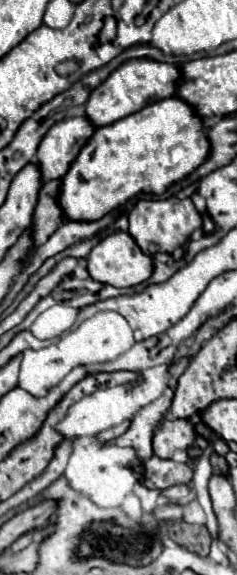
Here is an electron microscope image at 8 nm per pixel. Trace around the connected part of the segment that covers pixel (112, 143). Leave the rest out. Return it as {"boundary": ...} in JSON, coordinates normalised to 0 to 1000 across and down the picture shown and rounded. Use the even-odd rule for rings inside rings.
{"boundary":[[[696,170],[679,177],[646,177],[603,191],[511,205],[460,219],[401,223],[392,237],[333,261],[325,275],[291,289],[283,303],[257,310],[266,330],[249,330],[249,358],[266,358],[266,372],[300,386],[392,386],[519,358],[544,344],[620,334],[620,337],[688,337],[730,317],[755,317],[823,292],[840,292],[882,268],[882,243],[865,237],[848,205],[789,184],[755,177],[755,170]]]}

